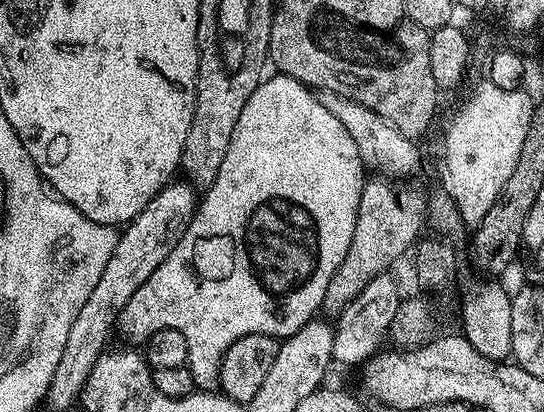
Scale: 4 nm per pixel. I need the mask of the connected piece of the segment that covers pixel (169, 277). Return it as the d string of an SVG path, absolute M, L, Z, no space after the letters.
M272 76L266 81L264 78L251 95L251 99L247 99L243 115L239 115L239 123L235 123L227 155L223 155L223 163L219 163L219 175L215 175L215 183L211 183L211 187L204 190L187 231L183 231L183 239L179 239L179 243L175 243L175 251L171 251L171 255L167 255L167 259L163 259L163 263L159 263L159 267L151 271L151 279L147 279L147 283L143 283L143 287L139 287L139 291L135 291L131 299L127 299L119 318L119 333L121 329L122 335L129 343L143 343L160 329L176 327L179 331L183 331L187 339L188 366L192 381L201 391L213 391L218 388L221 360L227 347L231 347L235 339L252 333L284 339L318 316L323 295L327 291L327 283L331 283L331 275L335 275L339 263L343 263L343 255L347 255L347 247L351 247L351 235L355 235L355 215L359 211L359 195L367 180L367 166L361 162L359 147L355 147L355 139L351 139L347 127L343 127L343 123L339 123L339 119L335 119L335 115L331 115L327 107L323 107L320 96L308 85L295 80L294 77Z

